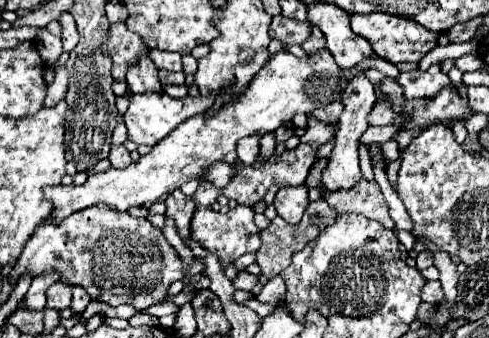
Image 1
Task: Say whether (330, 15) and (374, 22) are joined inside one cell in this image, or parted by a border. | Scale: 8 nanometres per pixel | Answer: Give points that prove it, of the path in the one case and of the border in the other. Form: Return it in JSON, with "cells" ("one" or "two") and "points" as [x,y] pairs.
{"cells":"two","points":[[350,14],[350,26],[353,33],[367,39],[372,45],[375,55]]}

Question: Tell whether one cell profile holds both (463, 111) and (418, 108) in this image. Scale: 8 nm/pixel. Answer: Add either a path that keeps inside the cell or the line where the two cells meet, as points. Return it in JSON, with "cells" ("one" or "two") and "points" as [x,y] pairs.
{"cells":"one","points":[[449,112]]}

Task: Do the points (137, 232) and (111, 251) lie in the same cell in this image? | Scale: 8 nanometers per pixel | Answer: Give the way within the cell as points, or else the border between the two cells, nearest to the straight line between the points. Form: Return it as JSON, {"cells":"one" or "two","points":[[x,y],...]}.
{"cells":"one","points":[[122,241]]}

